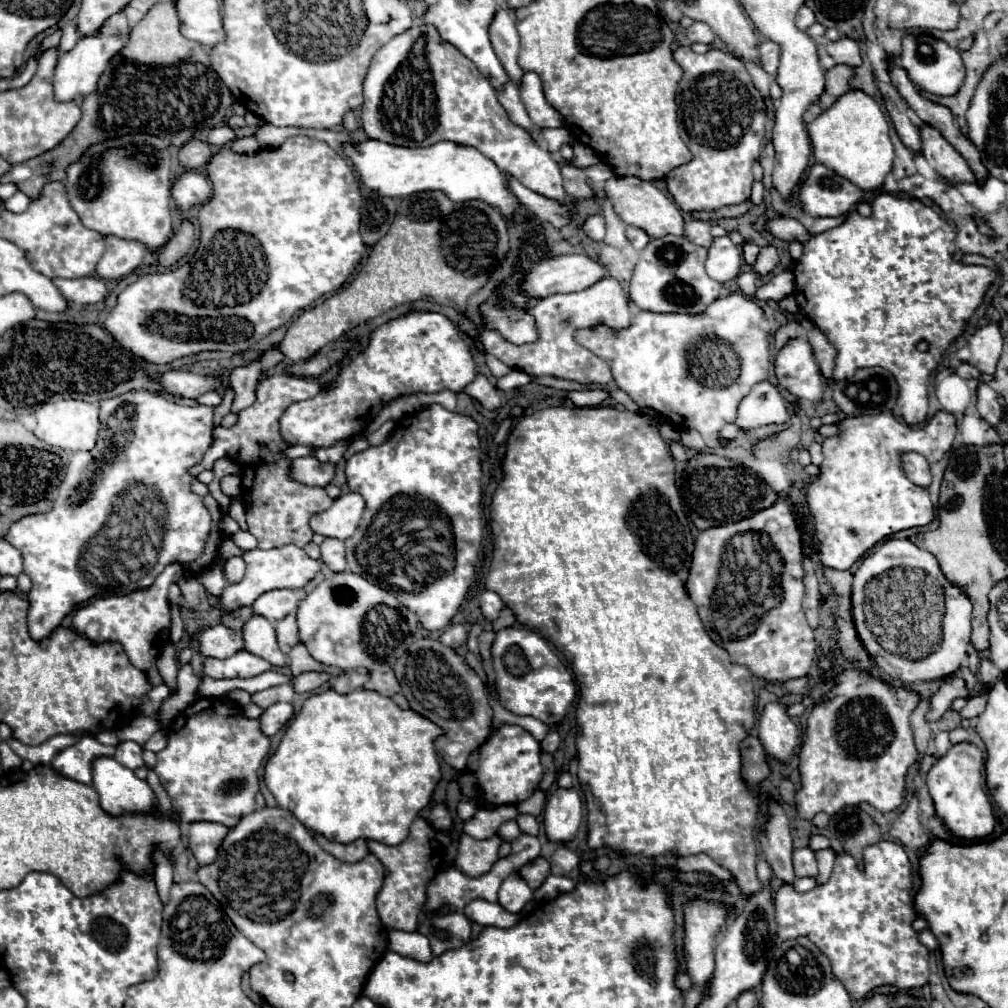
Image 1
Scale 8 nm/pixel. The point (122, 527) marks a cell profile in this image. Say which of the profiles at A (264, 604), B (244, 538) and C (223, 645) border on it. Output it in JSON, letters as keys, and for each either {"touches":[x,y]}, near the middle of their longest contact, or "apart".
{"A":"apart","B":"apart","C":"apart"}

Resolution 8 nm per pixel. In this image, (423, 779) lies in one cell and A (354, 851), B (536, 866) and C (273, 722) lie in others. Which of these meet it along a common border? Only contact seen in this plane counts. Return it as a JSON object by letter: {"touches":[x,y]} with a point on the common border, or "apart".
{"A":{"touches":[340,842]},"B":"apart","C":{"touches":[287,724]}}

